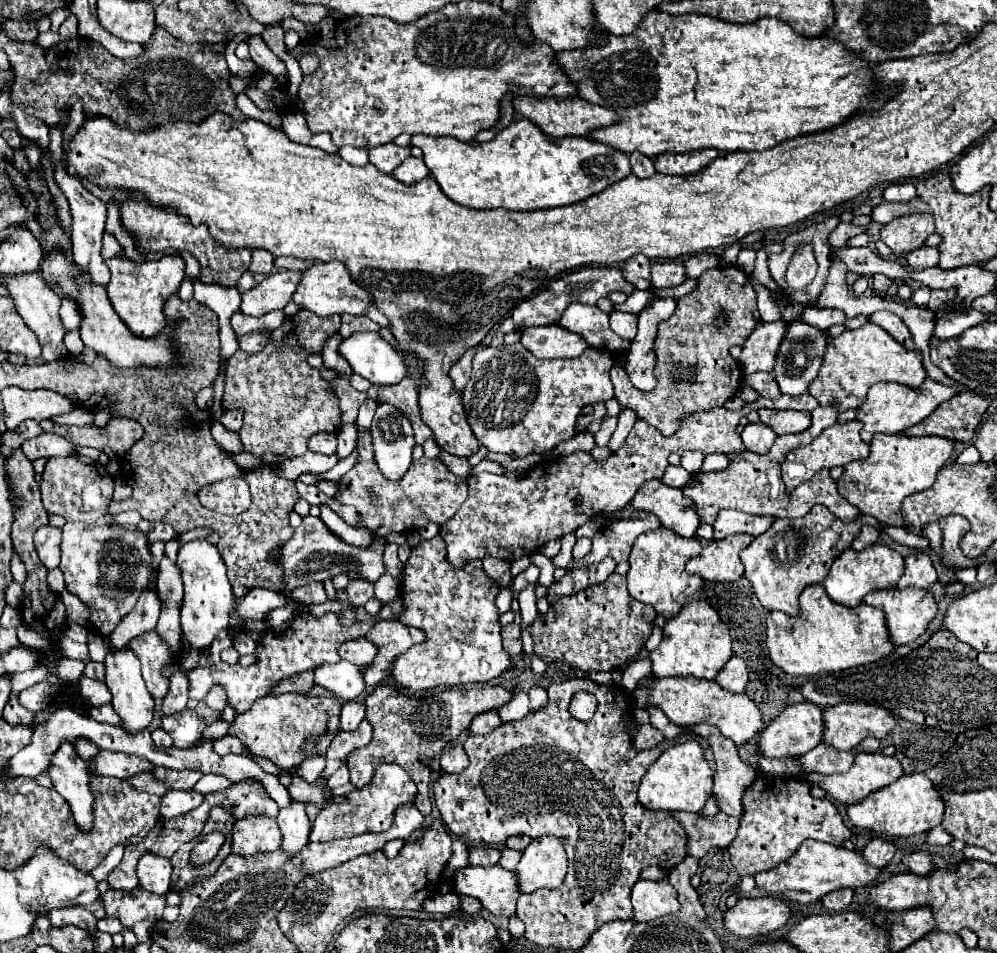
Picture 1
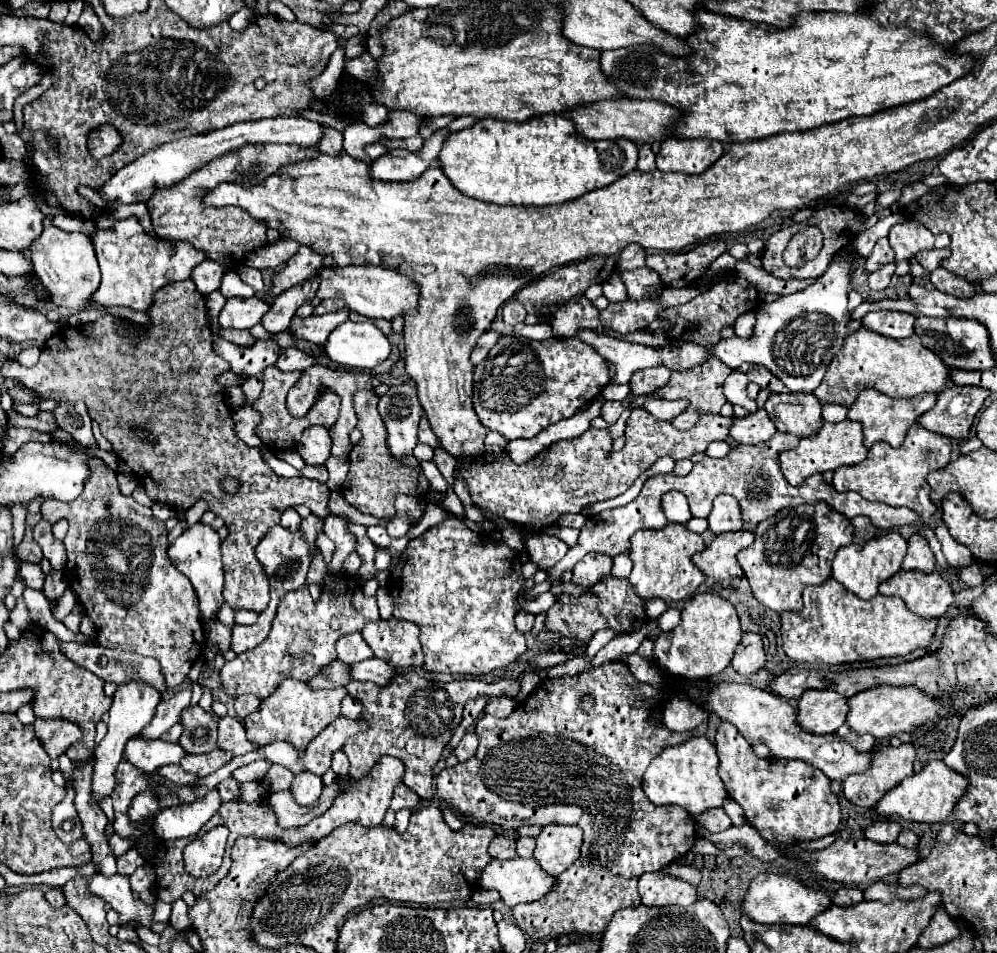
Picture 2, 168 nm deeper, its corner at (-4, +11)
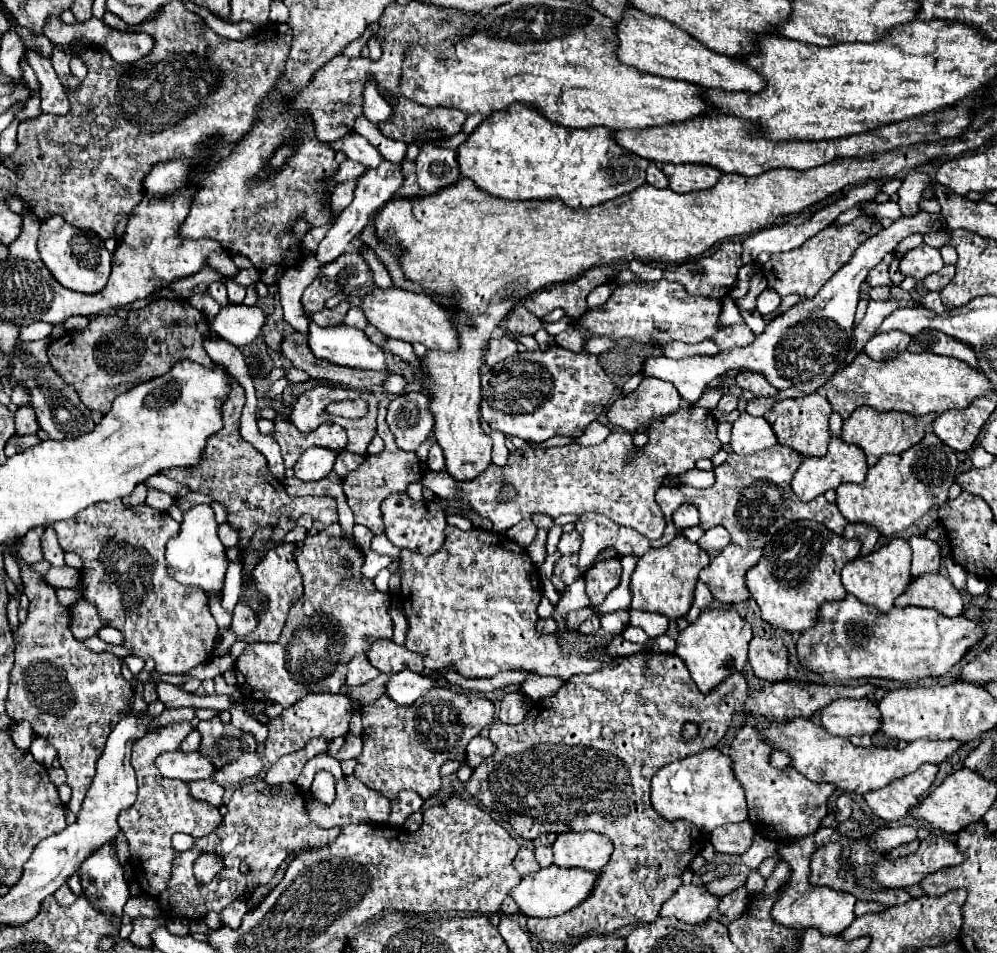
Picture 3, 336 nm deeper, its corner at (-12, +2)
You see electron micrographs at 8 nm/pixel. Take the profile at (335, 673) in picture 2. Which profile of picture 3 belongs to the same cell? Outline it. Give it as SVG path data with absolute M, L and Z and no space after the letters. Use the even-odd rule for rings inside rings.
M382 673L376 679L372 679L370 683L364 683L364 685L358 685L358 687L344 687L344 693L352 701L358 701L362 705L368 705L368 703L374 703L380 695L384 695L386 681L388 681L388 675Z

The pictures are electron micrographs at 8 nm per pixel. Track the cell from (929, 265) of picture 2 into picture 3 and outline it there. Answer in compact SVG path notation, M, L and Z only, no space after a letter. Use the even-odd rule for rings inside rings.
M944 265L942 271L938 271L934 275L926 275L926 279L922 281L922 285L928 291L942 291L954 279L954 273L956 273L956 267L954 265Z

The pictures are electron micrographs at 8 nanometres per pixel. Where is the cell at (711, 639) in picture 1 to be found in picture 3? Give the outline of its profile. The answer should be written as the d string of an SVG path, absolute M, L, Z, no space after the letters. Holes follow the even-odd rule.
M706 609L700 617L680 631L676 639L678 657L686 663L690 677L702 693L722 683L730 673L742 671L748 659L748 643L752 639L752 627L734 609Z

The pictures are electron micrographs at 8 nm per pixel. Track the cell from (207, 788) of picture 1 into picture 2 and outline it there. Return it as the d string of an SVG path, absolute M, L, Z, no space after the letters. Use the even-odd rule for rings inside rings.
M260 760L260 762L252 762L252 764L248 764L248 766L238 768L232 776L234 776L238 782L248 782L248 780L252 780L252 782L262 782L262 780L266 778L266 774L268 774L268 768L270 768L270 762Z

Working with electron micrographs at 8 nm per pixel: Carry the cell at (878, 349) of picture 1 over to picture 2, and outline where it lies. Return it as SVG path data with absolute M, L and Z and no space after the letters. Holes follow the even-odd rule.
M860 328L846 336L838 358L830 362L826 378L814 390L814 394L822 404L852 406L858 392L862 392L864 388L874 388L890 398L914 398L916 394L924 392L940 394L948 384L950 368L932 350L922 346L916 334L904 340L892 340Z

